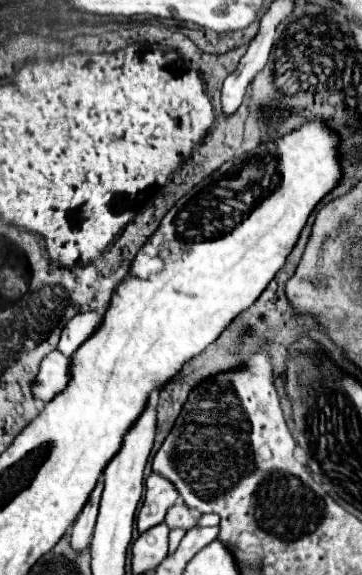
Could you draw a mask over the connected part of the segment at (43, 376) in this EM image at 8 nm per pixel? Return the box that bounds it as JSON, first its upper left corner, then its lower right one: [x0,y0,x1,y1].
[33,352,71,402]

